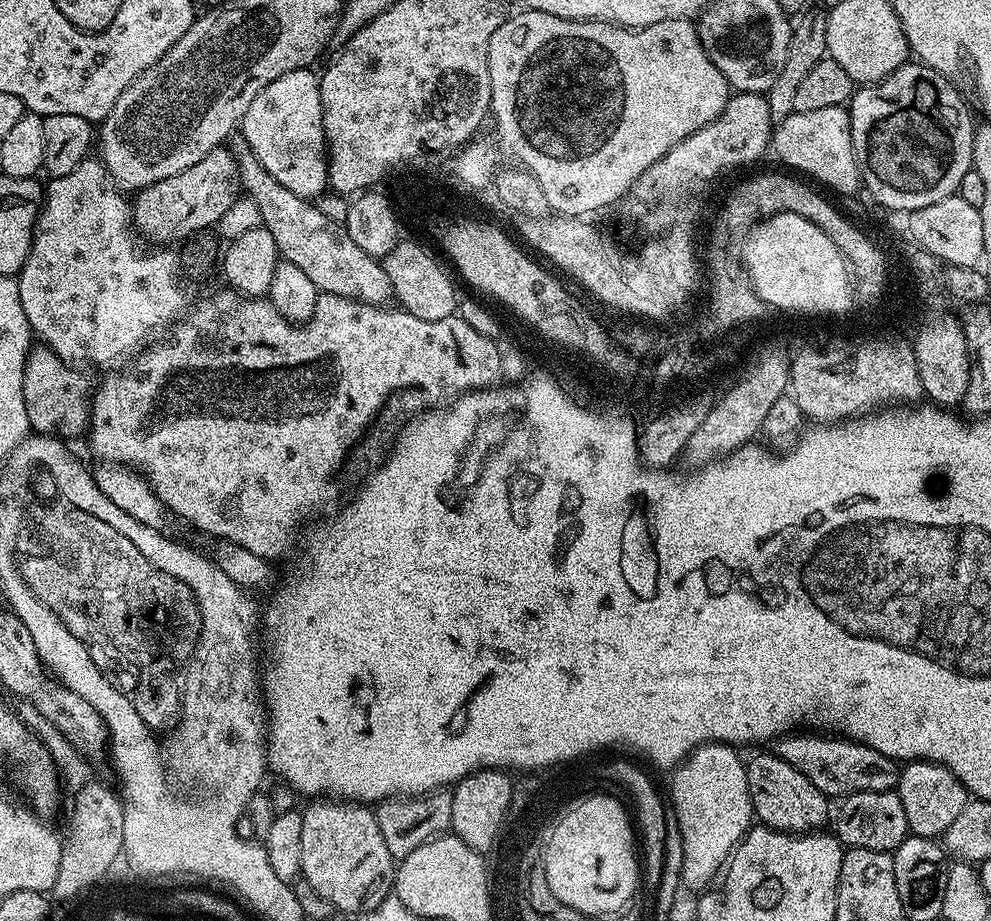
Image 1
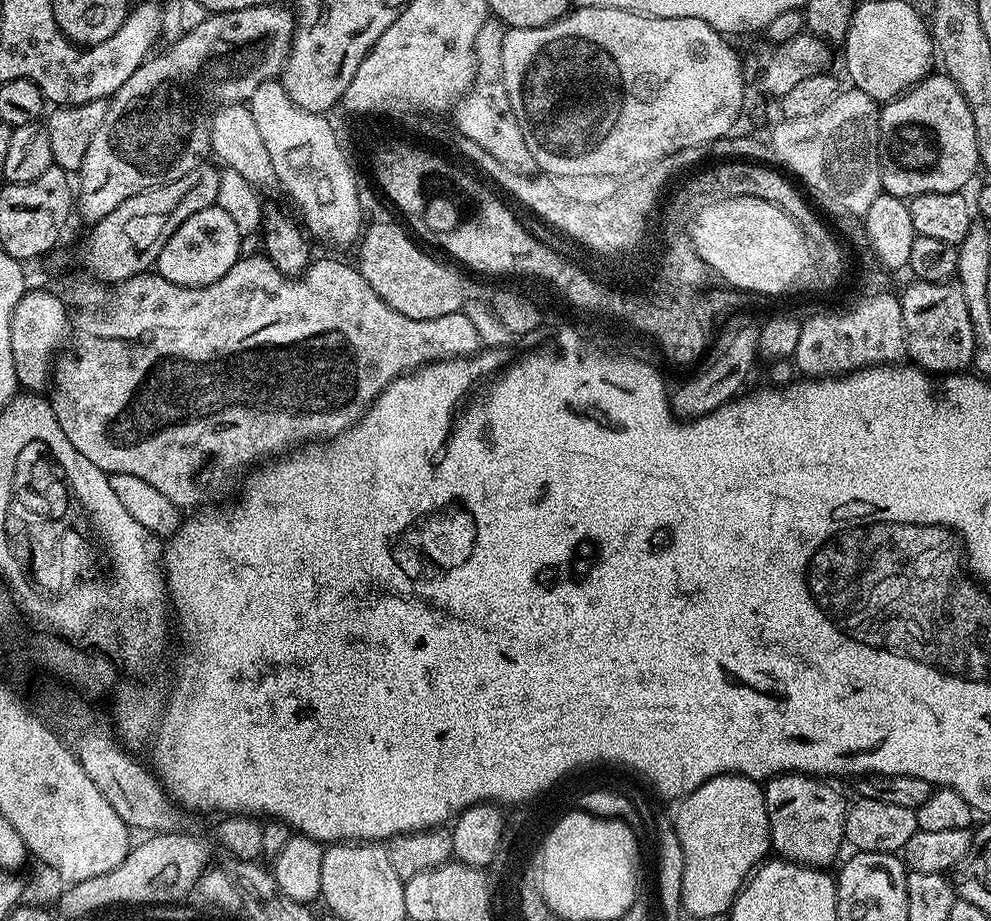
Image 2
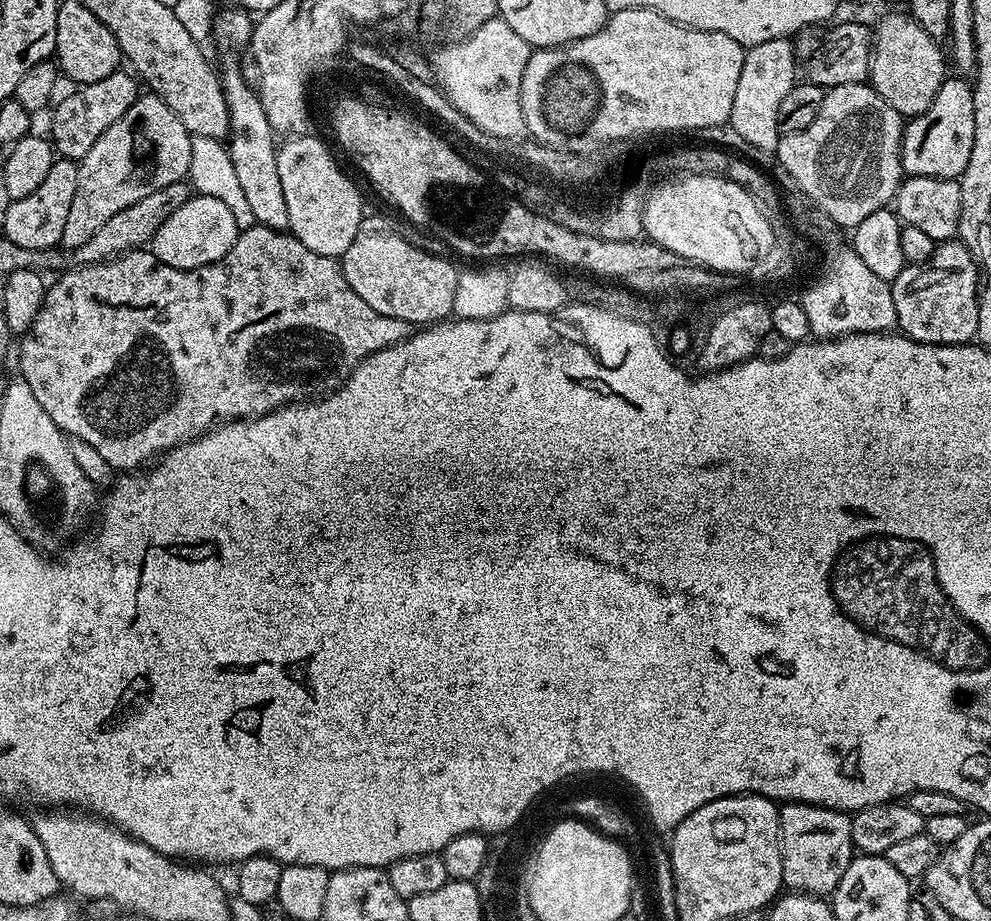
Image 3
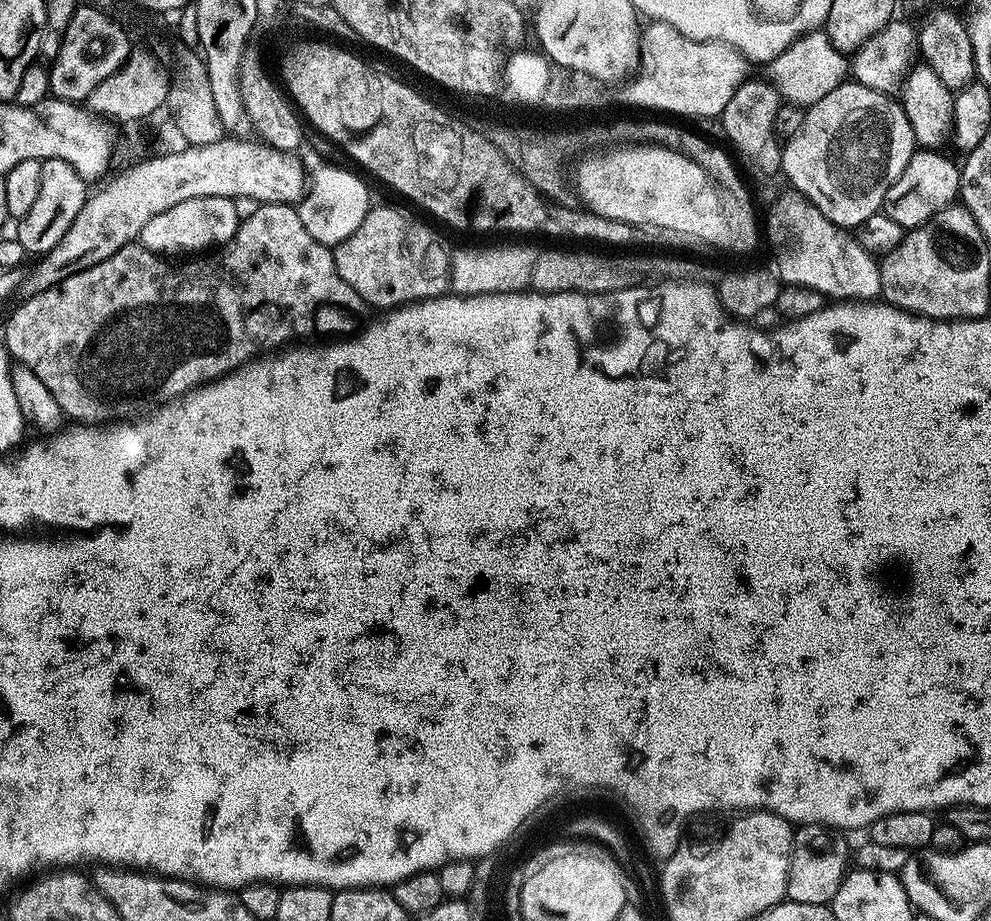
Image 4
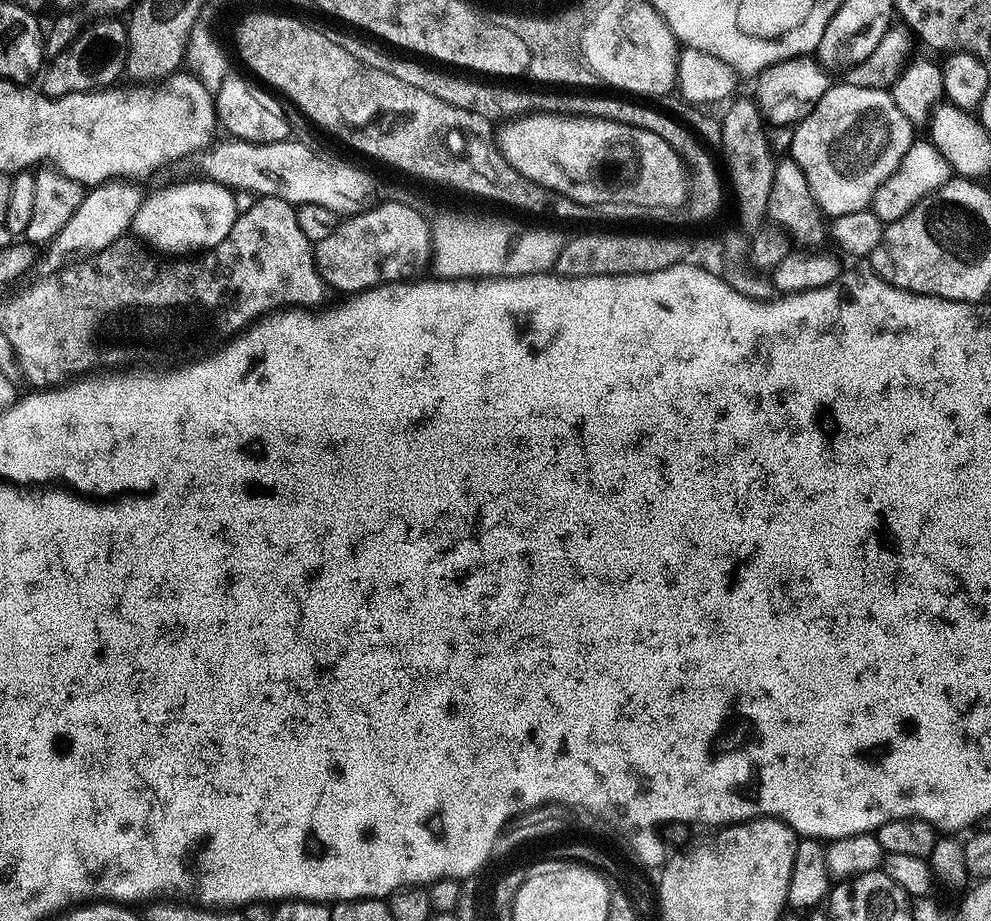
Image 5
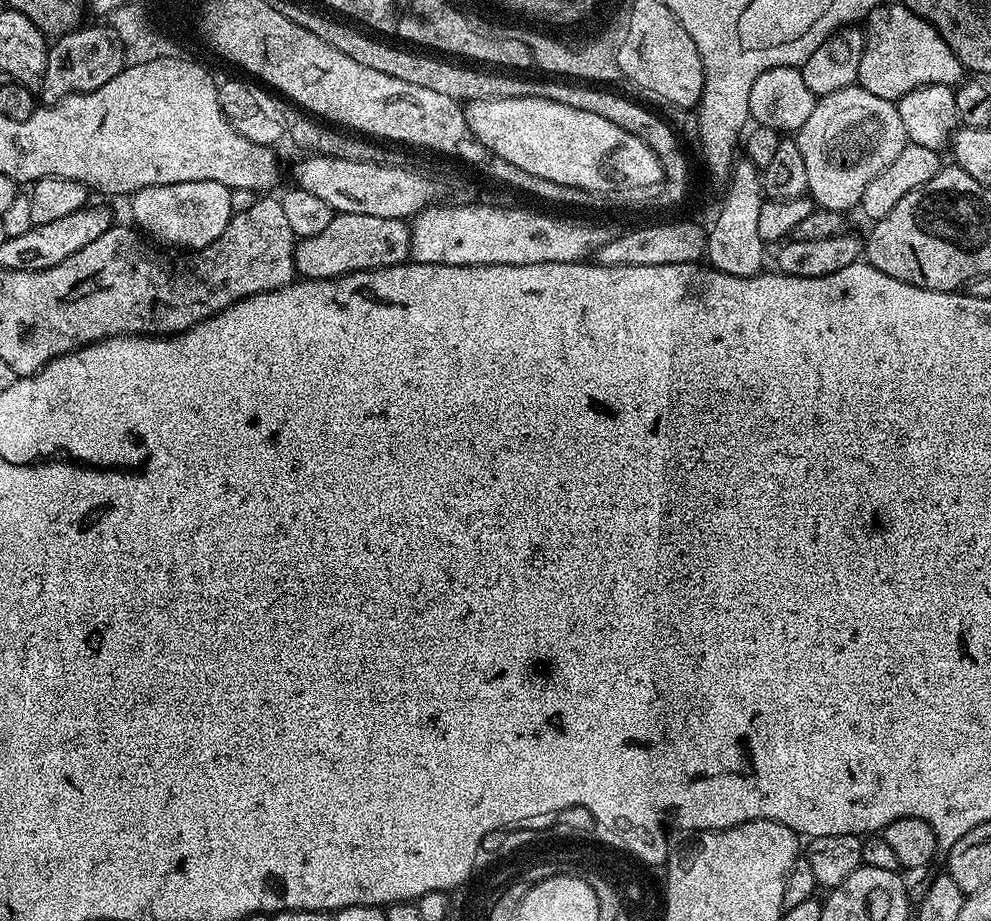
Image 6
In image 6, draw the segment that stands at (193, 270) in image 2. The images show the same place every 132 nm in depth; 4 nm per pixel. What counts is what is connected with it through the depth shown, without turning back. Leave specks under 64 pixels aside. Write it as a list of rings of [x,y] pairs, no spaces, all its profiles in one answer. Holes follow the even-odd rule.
[[[209,179],[202,182],[144,187],[130,200],[132,216],[136,219],[135,227],[153,241],[161,240],[164,243],[161,245],[171,246],[176,250],[205,248],[207,244],[214,242],[214,238],[218,238],[218,234],[222,234],[222,230],[226,230],[230,215],[228,205],[230,191],[230,188],[220,182],[211,182]]]

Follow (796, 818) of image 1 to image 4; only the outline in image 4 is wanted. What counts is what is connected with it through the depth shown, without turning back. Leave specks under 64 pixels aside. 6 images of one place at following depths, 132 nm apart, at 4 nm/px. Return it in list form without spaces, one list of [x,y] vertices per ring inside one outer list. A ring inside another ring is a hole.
[[[802,824],[793,831],[792,849],[788,855],[787,899],[794,902],[818,902],[831,905],[838,886],[842,886],[850,865],[850,848],[839,831],[823,824]]]

